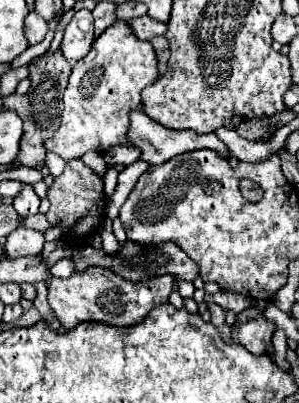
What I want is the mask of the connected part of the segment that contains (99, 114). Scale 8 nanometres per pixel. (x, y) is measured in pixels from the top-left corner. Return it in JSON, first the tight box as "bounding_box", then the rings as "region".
{"bounding_box":[45,21,157,161],"region":[[[115,21],[93,41],[91,51],[73,65],[63,95],[65,109],[61,125],[55,135],[45,141],[45,149],[71,161],[87,151],[103,153],[111,145],[129,145],[125,139],[129,111],[141,105],[141,91],[157,77],[157,57],[151,43],[137,39],[127,21]]]}

